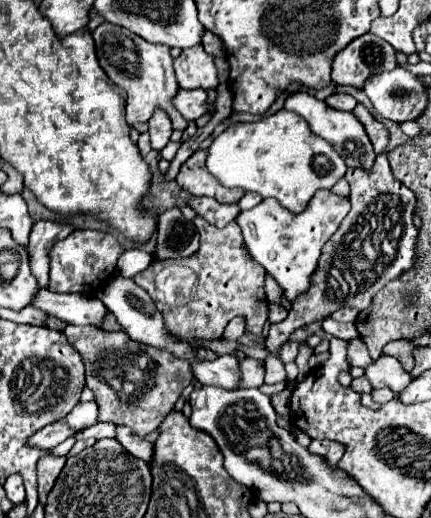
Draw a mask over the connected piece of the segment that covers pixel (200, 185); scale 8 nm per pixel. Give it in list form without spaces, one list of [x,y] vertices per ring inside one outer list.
[[[197,150],[179,170],[177,174],[177,184],[193,194],[193,196],[211,196],[217,202],[225,202],[225,204],[235,204],[241,196],[243,190],[239,188],[225,188],[223,184],[219,184],[219,180],[215,180],[207,168],[205,168],[205,150]]]

